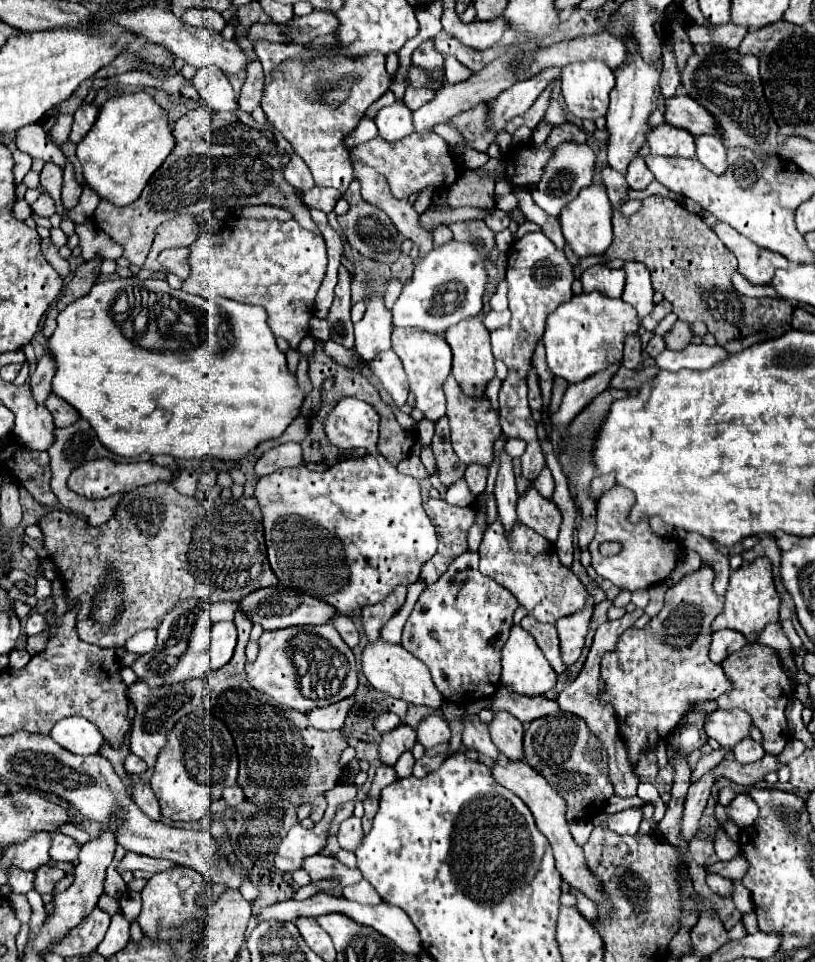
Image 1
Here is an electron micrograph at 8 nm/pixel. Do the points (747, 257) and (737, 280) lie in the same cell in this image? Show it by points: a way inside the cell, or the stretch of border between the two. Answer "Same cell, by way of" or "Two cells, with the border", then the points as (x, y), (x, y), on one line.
Two cells, with the border (738, 272), (755, 286), (771, 285)

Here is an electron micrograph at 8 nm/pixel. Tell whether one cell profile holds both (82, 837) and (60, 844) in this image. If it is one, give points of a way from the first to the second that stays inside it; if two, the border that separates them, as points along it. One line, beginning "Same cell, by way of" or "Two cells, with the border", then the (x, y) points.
Two cells, with the border (60, 833), (70, 836), (73, 840), (75, 840), (76, 843), (78, 843), (80, 847)

